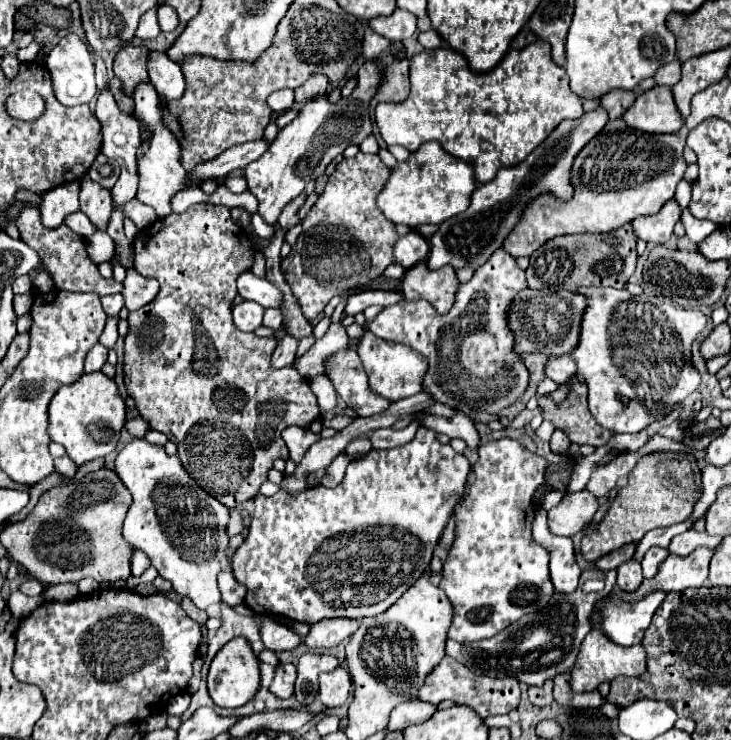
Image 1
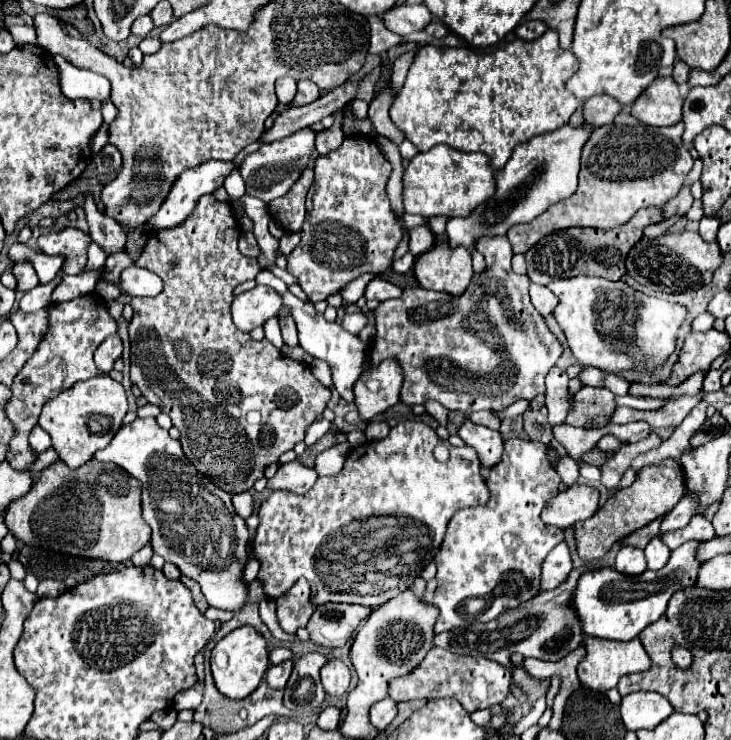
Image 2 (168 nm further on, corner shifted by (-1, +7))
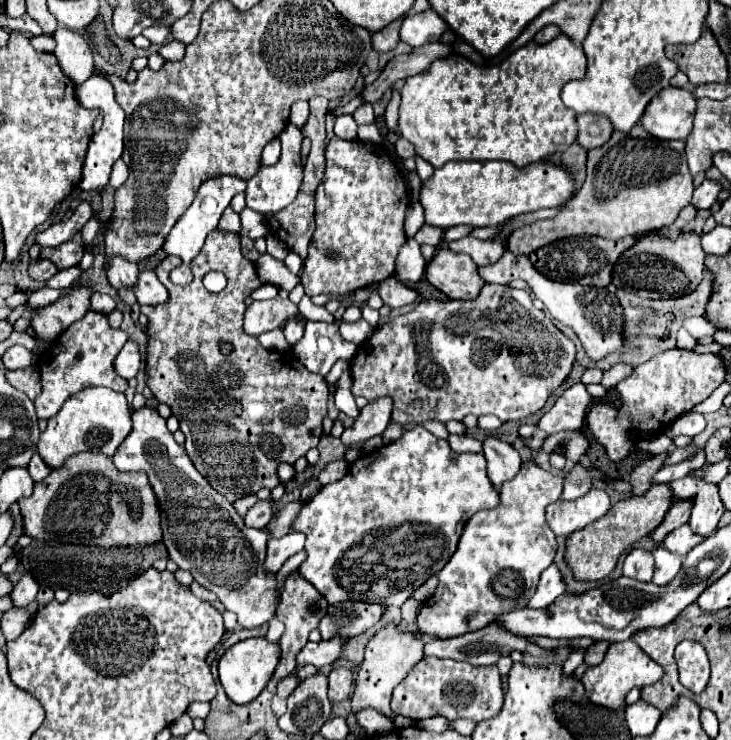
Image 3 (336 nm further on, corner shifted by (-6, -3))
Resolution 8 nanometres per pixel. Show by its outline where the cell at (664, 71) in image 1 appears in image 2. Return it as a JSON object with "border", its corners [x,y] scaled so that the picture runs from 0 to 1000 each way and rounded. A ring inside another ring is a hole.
{"border":[[[923,84],[923,95],[921,95],[921,108],[926,111],[926,114],[937,114],[940,111],[940,105],[943,105],[943,97],[945,97],[945,92],[937,86],[937,84]]]}

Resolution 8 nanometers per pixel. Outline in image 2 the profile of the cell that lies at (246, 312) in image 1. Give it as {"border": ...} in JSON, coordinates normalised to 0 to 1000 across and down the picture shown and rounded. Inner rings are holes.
{"border":[[[349,386],[341,395],[321,400],[316,422],[319,435],[327,446],[343,449],[352,441],[360,441],[368,430],[376,430],[387,416],[387,403],[382,395],[365,386]]]}

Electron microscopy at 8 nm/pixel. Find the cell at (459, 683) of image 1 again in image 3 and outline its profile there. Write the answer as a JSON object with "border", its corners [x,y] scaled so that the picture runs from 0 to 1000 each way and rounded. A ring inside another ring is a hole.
{"border":[[[577,889],[558,914],[536,935],[536,965],[558,968],[566,973],[583,973],[607,968],[613,973],[640,970],[659,976],[679,968],[689,951],[689,930],[681,900],[646,900],[640,895]]]}

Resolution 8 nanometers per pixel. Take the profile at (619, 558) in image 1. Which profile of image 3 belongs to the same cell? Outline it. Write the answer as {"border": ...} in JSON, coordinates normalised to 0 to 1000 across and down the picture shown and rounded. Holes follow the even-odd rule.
{"border":[[[925,676],[925,678],[919,681],[919,686],[914,689],[908,705],[906,705],[895,719],[892,719],[892,730],[895,730],[897,735],[903,735],[903,732],[908,730],[908,724],[914,724],[922,714],[936,711],[936,708],[941,705],[941,700],[944,700],[944,686],[947,686],[944,678]]]}

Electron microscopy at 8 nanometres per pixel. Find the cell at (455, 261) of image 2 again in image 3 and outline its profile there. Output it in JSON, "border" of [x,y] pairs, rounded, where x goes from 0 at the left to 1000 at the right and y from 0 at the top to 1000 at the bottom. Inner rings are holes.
{"border":[[[602,335],[583,362],[585,381],[613,403],[646,405],[657,397],[662,378],[654,373],[654,359],[640,343]]]}

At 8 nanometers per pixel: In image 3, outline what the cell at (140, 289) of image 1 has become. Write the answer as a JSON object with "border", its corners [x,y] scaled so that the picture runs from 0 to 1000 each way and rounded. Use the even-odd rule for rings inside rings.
{"border":[[[208,365],[189,370],[183,397],[186,397],[189,411],[222,411],[230,405],[230,395],[227,395],[224,384],[213,376],[213,370]]]}

